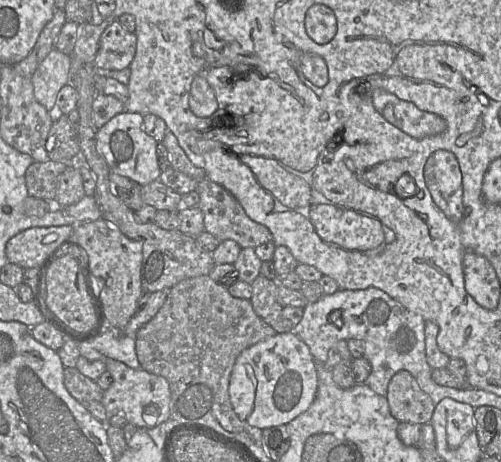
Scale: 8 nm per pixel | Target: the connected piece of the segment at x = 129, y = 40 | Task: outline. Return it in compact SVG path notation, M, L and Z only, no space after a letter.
M114 21L101 34L94 60L97 71L118 71L129 68L137 49L135 33Z

